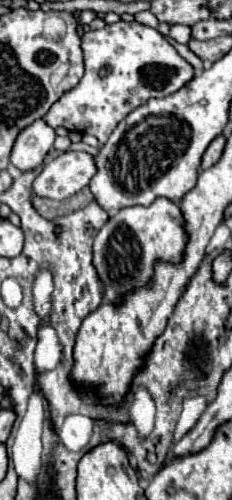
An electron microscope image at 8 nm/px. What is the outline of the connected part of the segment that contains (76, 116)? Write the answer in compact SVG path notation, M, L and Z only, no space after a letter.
M139 22L105 24L101 30L87 30L81 36L85 74L75 88L65 92L45 114L53 128L63 126L71 132L93 134L101 144L115 126L149 98L163 98L183 88L195 74L193 66L155 28Z

